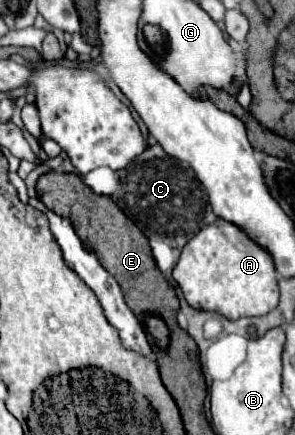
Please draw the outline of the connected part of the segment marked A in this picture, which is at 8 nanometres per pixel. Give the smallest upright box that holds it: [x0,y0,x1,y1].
[172,219,278,319]

